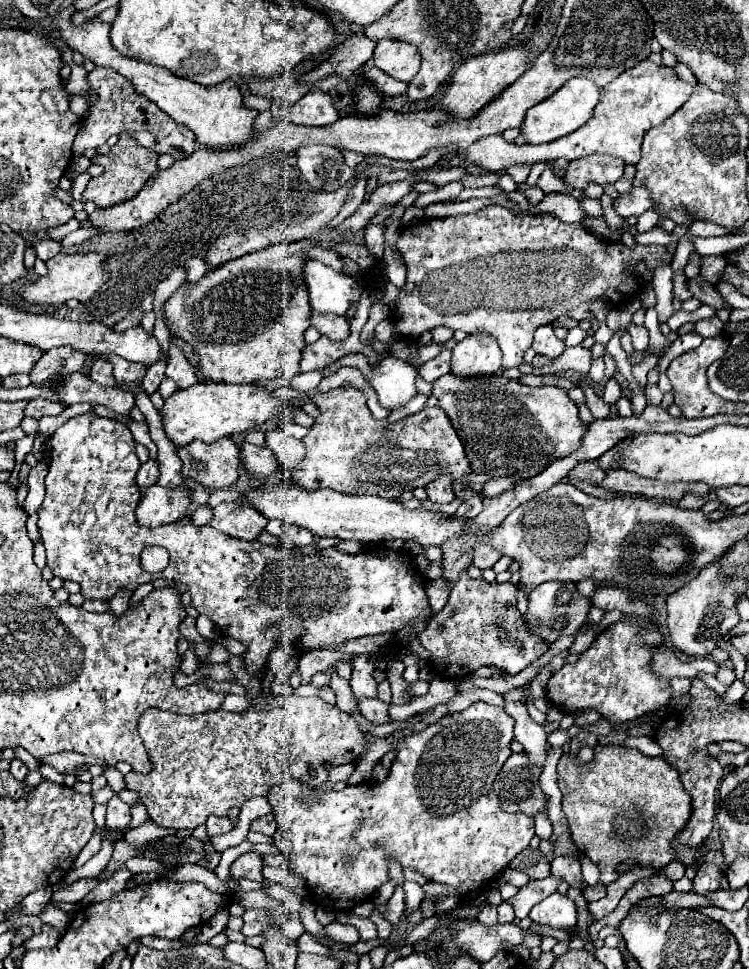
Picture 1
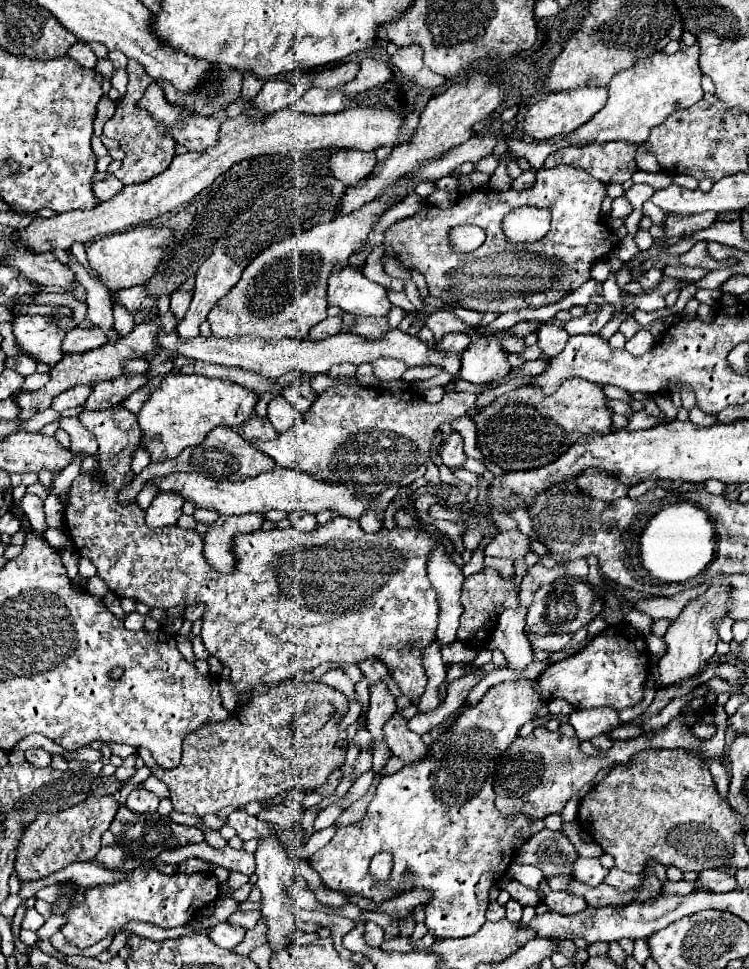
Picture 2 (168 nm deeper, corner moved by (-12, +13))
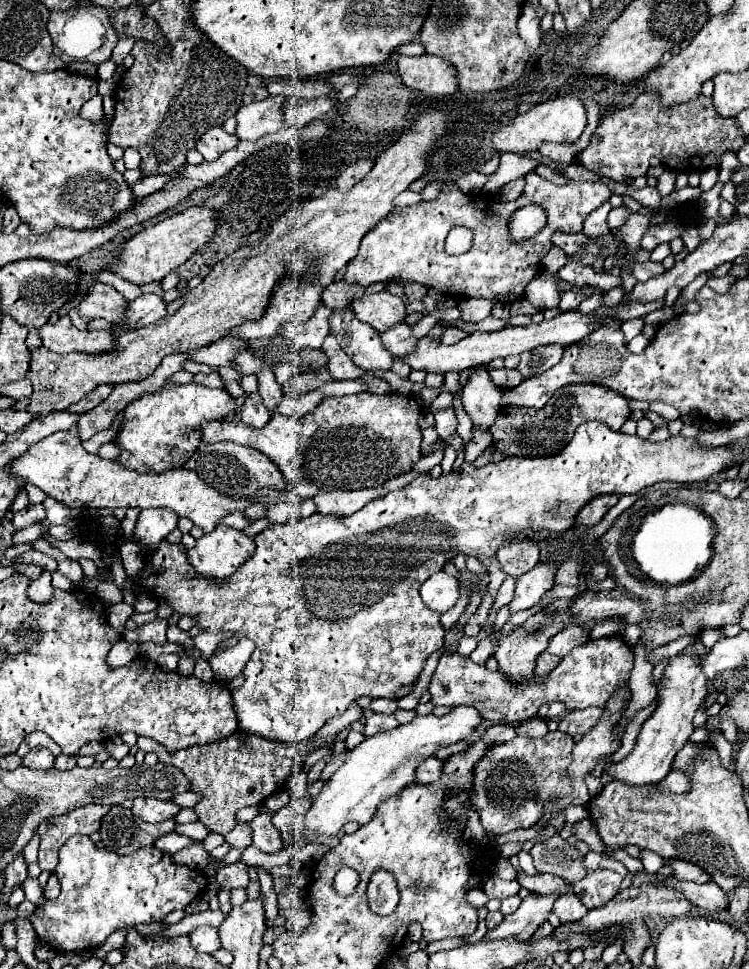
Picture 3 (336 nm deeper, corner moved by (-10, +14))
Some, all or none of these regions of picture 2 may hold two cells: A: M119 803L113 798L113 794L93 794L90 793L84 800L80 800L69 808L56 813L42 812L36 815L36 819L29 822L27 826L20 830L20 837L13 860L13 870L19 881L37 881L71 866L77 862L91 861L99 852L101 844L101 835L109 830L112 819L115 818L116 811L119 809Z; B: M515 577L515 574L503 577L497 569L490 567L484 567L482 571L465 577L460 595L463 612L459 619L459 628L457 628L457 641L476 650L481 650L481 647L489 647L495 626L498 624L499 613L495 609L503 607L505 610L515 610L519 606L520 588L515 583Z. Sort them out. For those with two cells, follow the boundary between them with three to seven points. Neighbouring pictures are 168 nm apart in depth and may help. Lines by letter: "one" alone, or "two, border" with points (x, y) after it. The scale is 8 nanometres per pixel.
A: one
B: one

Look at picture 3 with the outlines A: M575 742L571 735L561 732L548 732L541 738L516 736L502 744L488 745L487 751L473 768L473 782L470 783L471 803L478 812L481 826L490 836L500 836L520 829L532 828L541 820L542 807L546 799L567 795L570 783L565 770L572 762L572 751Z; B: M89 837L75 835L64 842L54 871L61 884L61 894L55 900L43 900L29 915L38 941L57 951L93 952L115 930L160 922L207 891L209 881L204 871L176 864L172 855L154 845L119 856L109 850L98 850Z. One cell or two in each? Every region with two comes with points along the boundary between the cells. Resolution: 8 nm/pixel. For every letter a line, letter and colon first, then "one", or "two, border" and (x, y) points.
A: one
B: one

